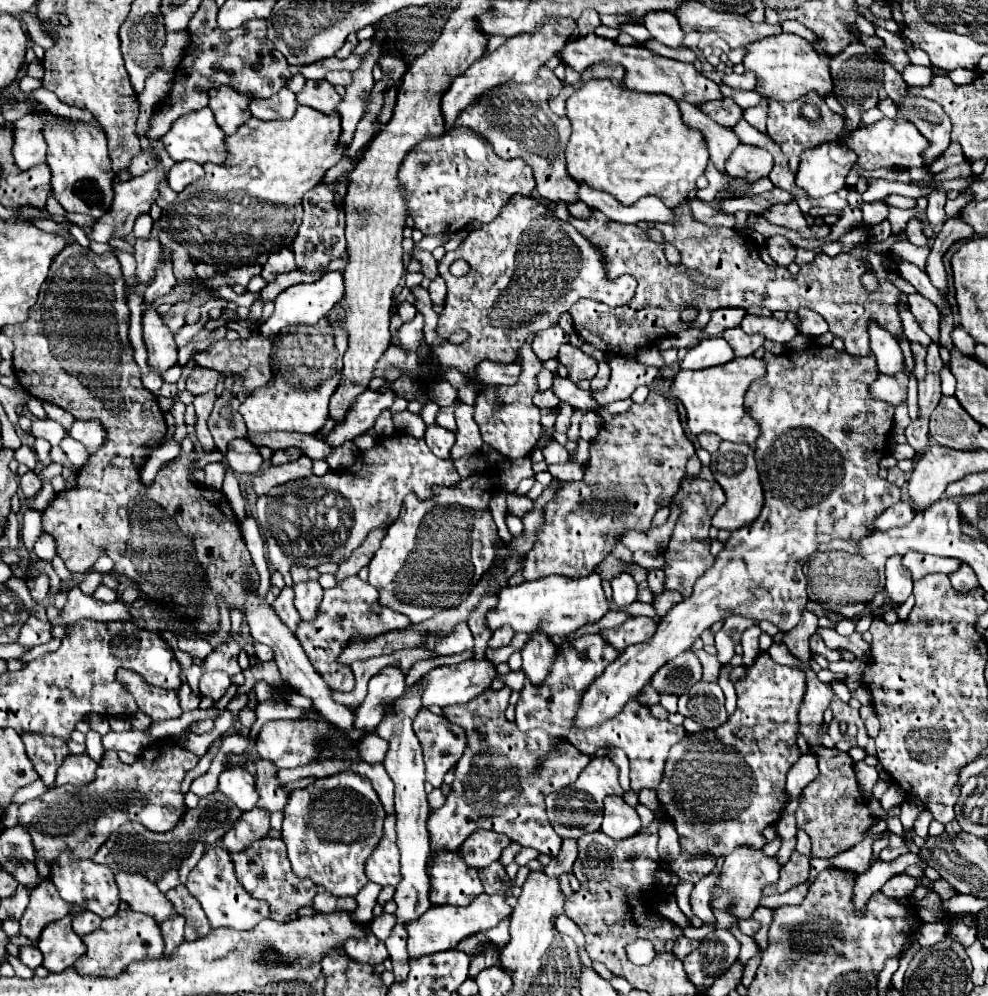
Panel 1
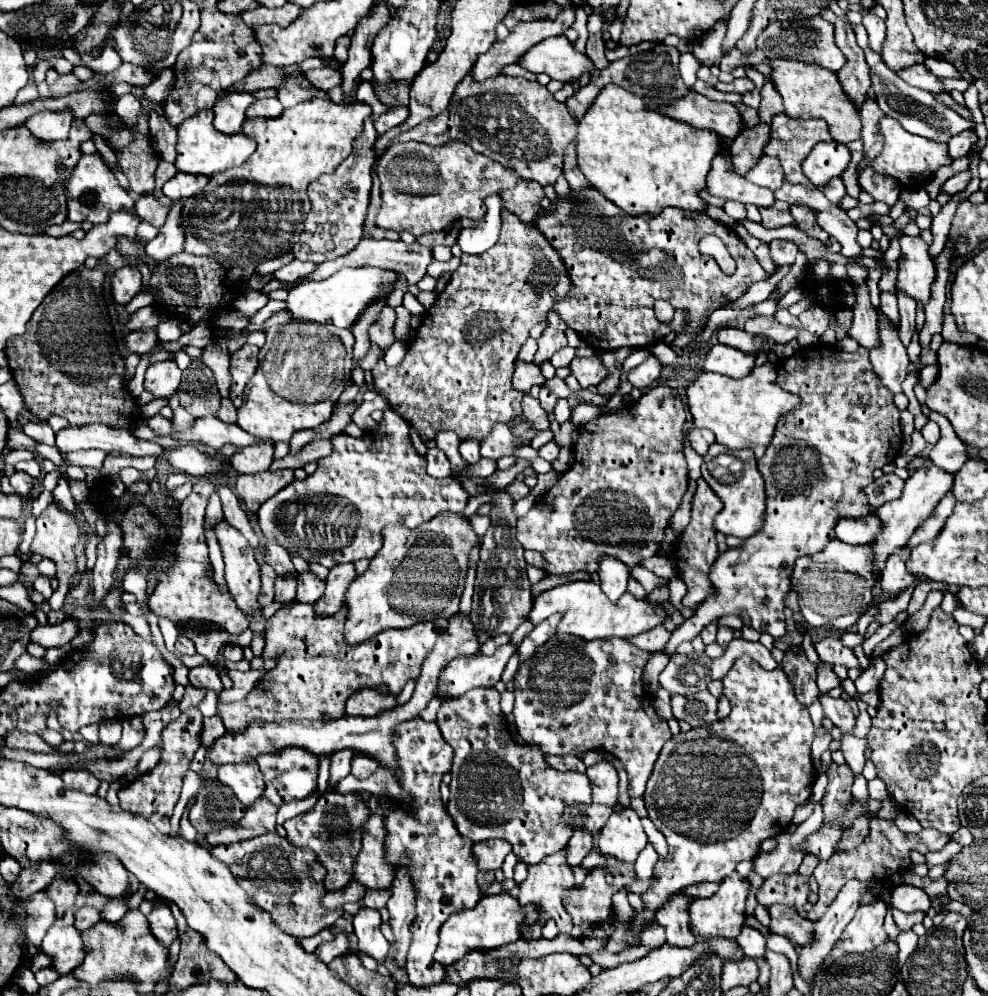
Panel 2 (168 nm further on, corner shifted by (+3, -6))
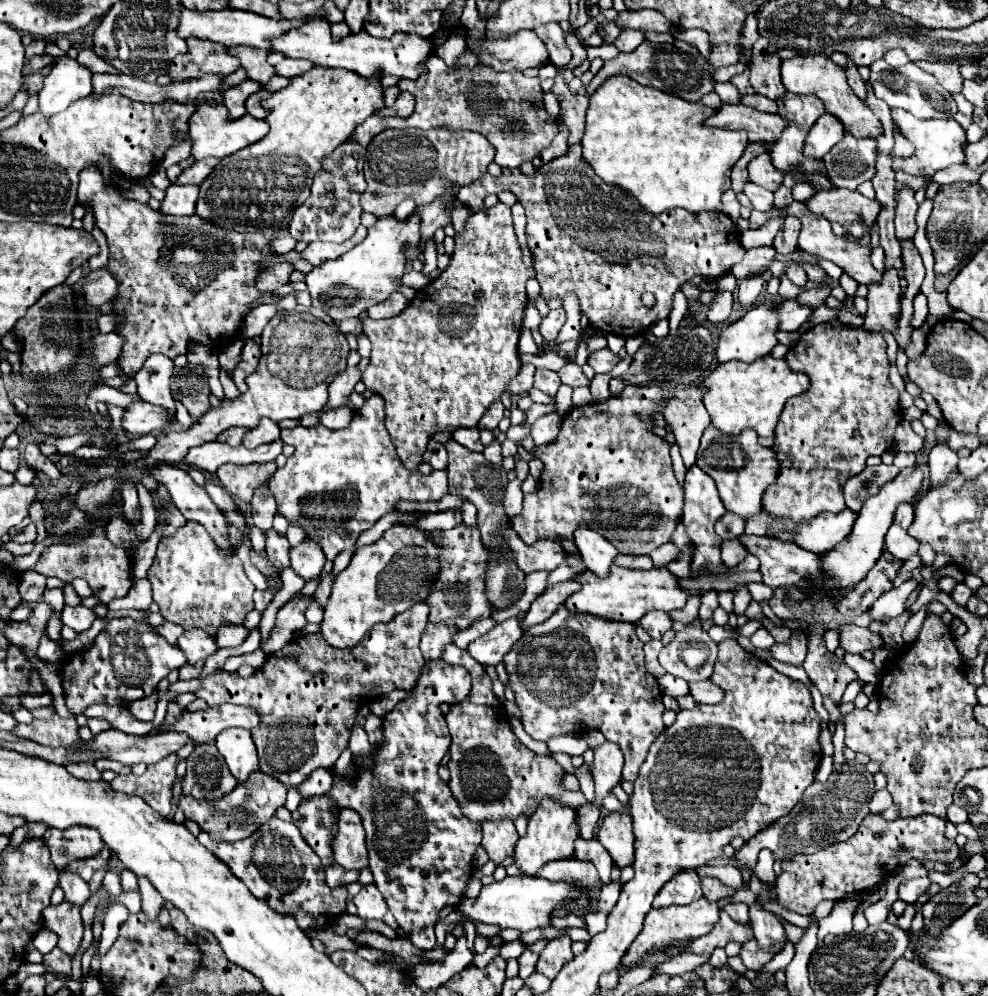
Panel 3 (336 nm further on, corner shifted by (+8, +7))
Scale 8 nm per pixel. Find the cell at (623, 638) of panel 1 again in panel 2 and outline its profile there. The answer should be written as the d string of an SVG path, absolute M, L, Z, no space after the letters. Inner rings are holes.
M663 625L655 627L655 629L649 629L647 633L641 633L639 637L633 637L631 641L639 647L639 649L645 649L645 651L663 651L663 645L667 645L671 633L667 629L663 629Z

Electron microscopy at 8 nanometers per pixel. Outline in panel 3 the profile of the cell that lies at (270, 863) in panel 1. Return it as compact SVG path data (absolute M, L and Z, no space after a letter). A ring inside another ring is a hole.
M270 818L258 832L244 840L224 842L214 840L208 832L200 832L198 842L214 852L228 868L238 876L248 890L268 906L284 916L292 916L302 930L328 926L338 914L344 912L348 892L344 888L328 888L324 882L324 868L318 854L302 840L298 828L292 822Z

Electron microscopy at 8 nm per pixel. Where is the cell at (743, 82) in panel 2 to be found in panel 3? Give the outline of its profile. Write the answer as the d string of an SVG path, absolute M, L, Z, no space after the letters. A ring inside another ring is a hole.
M734 64L734 66L716 68L712 76L714 76L714 80L716 80L716 82L728 82L728 80L730 80L734 74L740 74L740 72L742 72L742 68L744 68L742 64Z

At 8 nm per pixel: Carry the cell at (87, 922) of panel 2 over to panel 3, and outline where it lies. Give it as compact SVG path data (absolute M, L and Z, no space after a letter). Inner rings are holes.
M60 872L60 886L66 894L66 900L82 906L88 898L90 898L90 886L78 876L78 874L70 874L70 872Z

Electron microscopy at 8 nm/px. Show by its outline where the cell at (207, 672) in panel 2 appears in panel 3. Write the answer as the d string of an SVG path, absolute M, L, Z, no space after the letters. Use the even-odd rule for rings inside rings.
M186 630L178 638L178 648L186 654L188 664L206 660L218 650L218 646L214 644L214 638L208 636L206 632L198 632L198 630Z

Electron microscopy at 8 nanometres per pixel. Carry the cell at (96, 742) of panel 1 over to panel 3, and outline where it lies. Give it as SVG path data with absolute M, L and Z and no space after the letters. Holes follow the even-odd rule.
M63 901L58 906L48 906L42 912L42 928L48 928L58 934L58 948L68 956L74 956L82 942L82 918L80 908Z

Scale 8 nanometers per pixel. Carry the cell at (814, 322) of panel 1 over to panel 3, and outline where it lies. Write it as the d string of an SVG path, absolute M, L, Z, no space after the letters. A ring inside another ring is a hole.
M820 286L820 288L810 288L810 290L804 290L796 302L802 304L802 306L808 306L812 310L816 310L818 306L824 304L824 300L830 296L830 288L828 286Z

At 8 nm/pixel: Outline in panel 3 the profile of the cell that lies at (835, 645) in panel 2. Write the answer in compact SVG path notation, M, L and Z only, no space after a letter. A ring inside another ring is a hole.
M854 624L840 626L840 648L844 648L844 652L862 654L864 650L878 646L882 646L882 638L872 634L868 628L858 628Z

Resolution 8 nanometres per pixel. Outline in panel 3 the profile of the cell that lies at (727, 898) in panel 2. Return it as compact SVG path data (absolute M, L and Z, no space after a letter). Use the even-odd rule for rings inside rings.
M702 896L700 900L686 904L686 906L674 906L674 908L660 908L660 910L650 910L646 920L644 920L644 928L642 932L636 936L636 940L632 942L632 946L628 948L626 956L622 958L622 964L630 964L630 960L638 960L638 956L642 956L642 952L650 952L650 950L662 950L664 946L670 944L670 940L682 940L682 938L694 938L694 936L704 936L710 932L710 928L714 924L718 924L720 920L720 906L718 902L710 902L706 896Z

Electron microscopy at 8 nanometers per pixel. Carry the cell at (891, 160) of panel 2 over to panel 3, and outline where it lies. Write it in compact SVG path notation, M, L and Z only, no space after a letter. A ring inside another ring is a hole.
M892 108L892 120L894 120L896 128L900 130L900 134L916 148L914 156L892 160L894 172L902 170L912 176L922 176L922 178L930 180L936 170L942 170L952 164L960 164L964 160L962 142L966 140L966 132L958 122L954 122L954 120L918 120L918 118L910 116L910 112L904 112L902 108Z

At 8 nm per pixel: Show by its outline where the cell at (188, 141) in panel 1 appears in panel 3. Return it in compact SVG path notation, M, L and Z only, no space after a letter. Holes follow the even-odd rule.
M204 100L204 102L196 104L196 110L188 120L188 138L192 142L192 156L196 160L204 160L208 156L214 156L214 158L230 156L230 154L238 152L240 148L246 148L246 146L254 144L256 140L266 136L266 132L268 132L266 122L264 120L256 120L250 114L246 114L246 116L242 116L238 120L230 120L226 116L226 108L220 102L208 104Z

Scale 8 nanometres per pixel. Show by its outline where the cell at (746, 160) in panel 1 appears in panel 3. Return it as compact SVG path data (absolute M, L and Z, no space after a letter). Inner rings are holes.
M768 152L756 156L748 164L748 178L750 178L750 182L760 184L772 192L782 184L782 174L772 166L772 158Z

